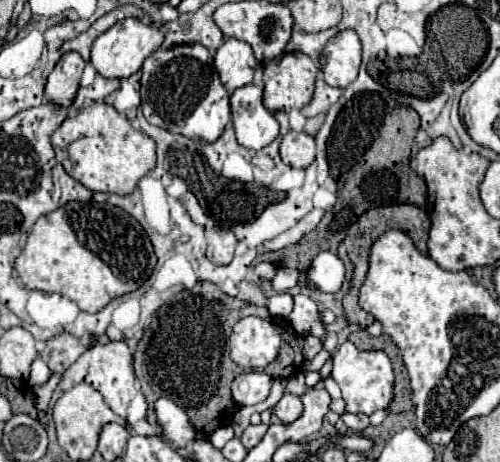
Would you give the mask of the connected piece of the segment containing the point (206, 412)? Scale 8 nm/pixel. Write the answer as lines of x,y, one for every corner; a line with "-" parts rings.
198,281
190,291
178,293
156,311
134,353
134,371
148,401
150,423
154,423
152,405
162,395
172,401
178,399
200,433
212,433
216,427
230,425
236,405
226,391
226,381
232,381
236,375
236,365
230,359
228,337
234,323
248,315
270,317
266,307
228,297
210,281

